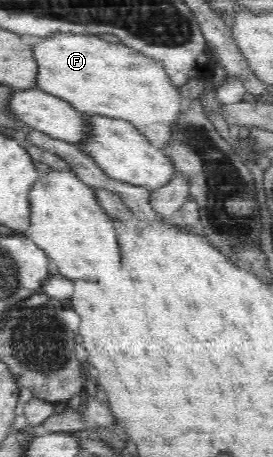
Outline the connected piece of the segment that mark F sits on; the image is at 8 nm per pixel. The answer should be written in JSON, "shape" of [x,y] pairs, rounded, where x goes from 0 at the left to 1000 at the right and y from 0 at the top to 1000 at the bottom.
{"shape":[[[194,74],[190,79],[161,79],[154,92],[143,92],[121,101],[125,127],[139,138],[139,162],[132,193],[154,195],[176,206],[212,208],[216,214],[238,217],[264,232],[278,234],[286,243],[308,243],[322,254],[374,254],[392,258],[425,258],[447,265],[480,267],[491,278],[502,278],[568,322],[601,326],[634,313],[634,284],[659,269],[667,249],[667,232],[659,232],[659,197],[645,193],[645,184],[608,160],[604,142],[593,129],[571,131],[568,127],[535,127],[520,112],[498,114],[454,96],[403,96],[403,92],[381,92],[366,88],[359,79],[330,83],[330,79],[308,79],[308,74]]]}

